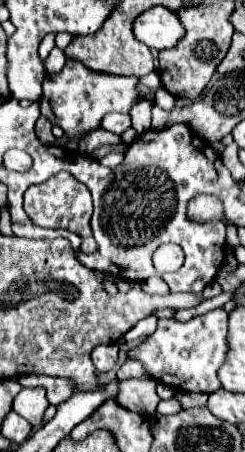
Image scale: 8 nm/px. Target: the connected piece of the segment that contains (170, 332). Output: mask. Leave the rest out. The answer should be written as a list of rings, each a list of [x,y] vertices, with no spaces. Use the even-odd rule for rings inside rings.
[[[214,309],[190,319],[188,323],[178,323],[174,319],[160,319],[158,329],[152,337],[144,339],[128,357],[138,359],[152,379],[162,381],[176,391],[198,391],[214,393],[220,389],[218,369],[226,361],[228,353],[228,313],[224,309]]]

